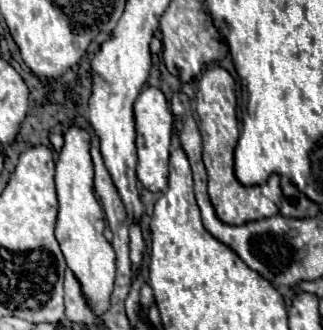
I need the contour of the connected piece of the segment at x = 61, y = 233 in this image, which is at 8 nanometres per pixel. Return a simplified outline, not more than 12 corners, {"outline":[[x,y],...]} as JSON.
{"outline":[[74,122],[56,162],[56,238],[98,314],[114,250],[94,194],[90,132]]}

